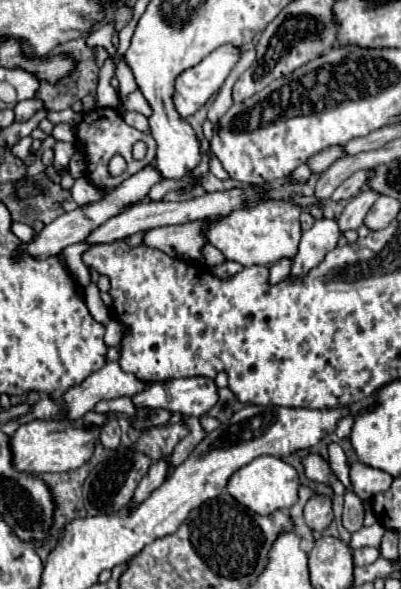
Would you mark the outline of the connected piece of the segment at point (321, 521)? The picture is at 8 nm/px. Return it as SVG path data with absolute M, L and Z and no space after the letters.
M312 495L304 505L304 521L312 531L324 531L332 519L332 499L328 495Z

